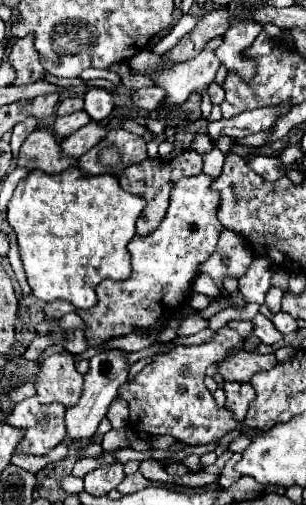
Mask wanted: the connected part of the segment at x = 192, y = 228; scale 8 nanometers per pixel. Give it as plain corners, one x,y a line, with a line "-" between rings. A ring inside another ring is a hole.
205,174
179,180
171,192
171,204
161,226
147,238
135,236
131,244
127,244
133,266
131,276
125,282
103,280
97,288
99,304
89,312
81,312
91,346
133,330
165,328
165,318
175,314
179,304
185,300
187,290
199,274
199,264
215,250
219,238
221,224
215,216
215,210
219,208
219,192
215,192
211,184
213,178

